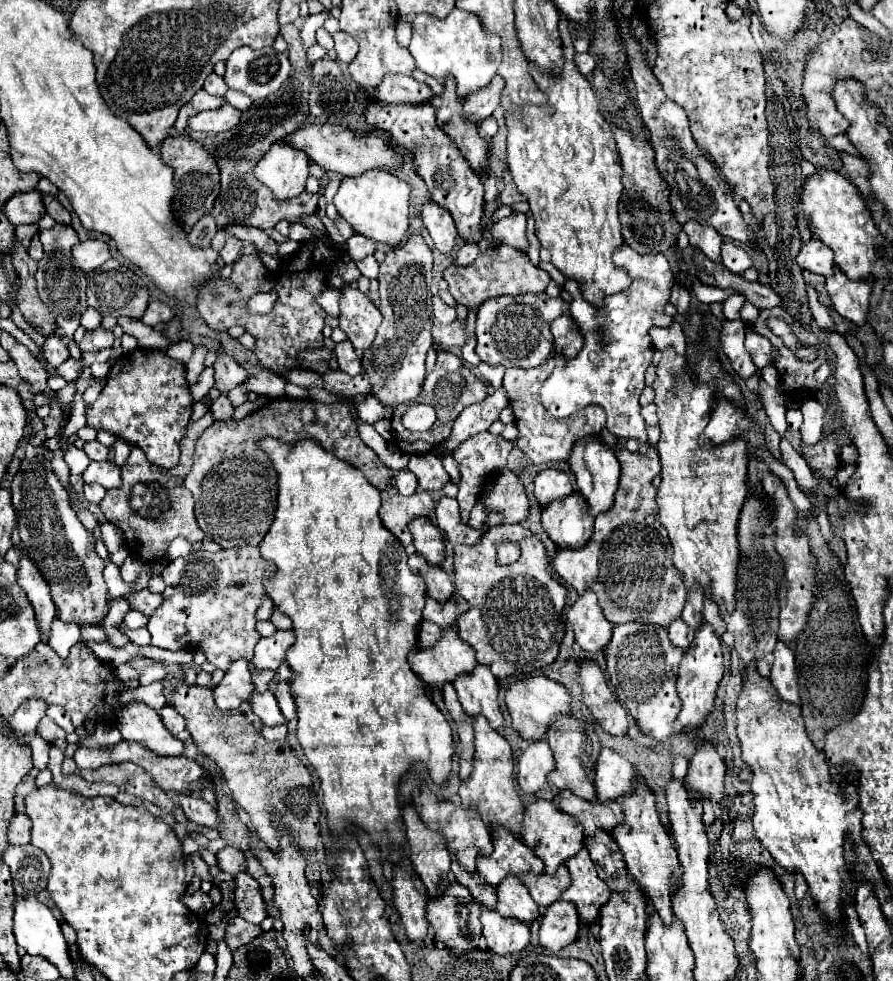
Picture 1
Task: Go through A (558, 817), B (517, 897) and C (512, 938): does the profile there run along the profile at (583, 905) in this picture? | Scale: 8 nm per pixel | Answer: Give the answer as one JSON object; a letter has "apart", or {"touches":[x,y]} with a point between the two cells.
{"A":{"touches":[573,855]},"B":"apart","C":"apart"}

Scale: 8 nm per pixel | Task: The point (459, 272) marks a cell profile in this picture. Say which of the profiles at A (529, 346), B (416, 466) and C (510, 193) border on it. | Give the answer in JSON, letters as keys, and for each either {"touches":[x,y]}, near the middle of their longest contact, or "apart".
{"A":{"touches":[510,295]},"B":"apart","C":"apart"}

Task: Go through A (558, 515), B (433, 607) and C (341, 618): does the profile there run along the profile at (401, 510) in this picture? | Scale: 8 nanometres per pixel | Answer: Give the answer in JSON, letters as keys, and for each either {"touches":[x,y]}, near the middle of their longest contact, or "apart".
{"A":"apart","B":"apart","C":{"touches":[388,528]}}

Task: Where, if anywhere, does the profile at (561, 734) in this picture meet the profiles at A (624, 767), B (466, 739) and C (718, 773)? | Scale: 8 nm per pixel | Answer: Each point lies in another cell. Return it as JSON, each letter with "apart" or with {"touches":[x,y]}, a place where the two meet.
{"A":{"touches":[594,775]},"B":"apart","C":"apart"}

